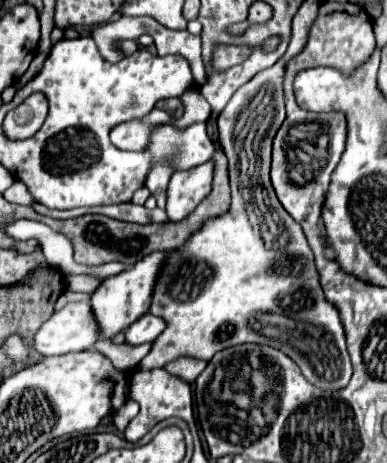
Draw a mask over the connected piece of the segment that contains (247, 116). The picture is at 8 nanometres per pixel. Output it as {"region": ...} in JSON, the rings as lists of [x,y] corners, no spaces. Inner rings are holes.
{"region":[[[308,33],[292,37],[286,51],[288,57],[282,57],[270,69],[256,73],[250,83],[232,95],[219,114],[218,142],[230,161],[232,205],[226,215],[208,221],[166,261],[156,283],[150,313],[162,317],[168,323],[168,329],[154,341],[154,347],[140,361],[138,369],[164,367],[180,355],[210,361],[220,349],[258,343],[286,353],[318,389],[344,389],[348,385],[352,365],[346,351],[346,333],[340,311],[326,299],[304,231],[280,205],[268,177],[272,139],[286,117],[282,95],[286,63],[296,57],[306,43]],[[236,159],[240,179],[236,173]],[[240,181],[252,185],[252,193]],[[250,199],[256,201],[256,211],[250,211]],[[266,313],[282,315],[286,319],[256,319]]]}

